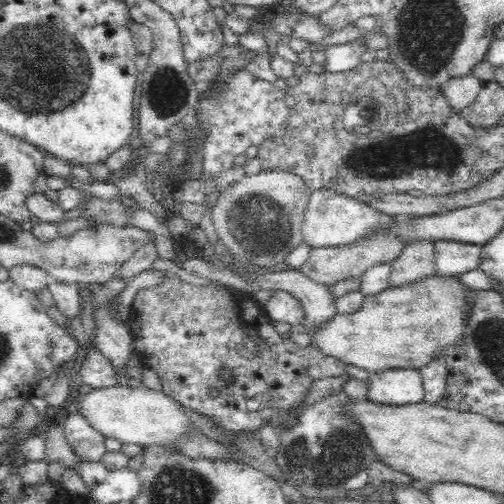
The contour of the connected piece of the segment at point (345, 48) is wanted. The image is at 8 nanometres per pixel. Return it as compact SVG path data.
M355 40L345 44L330 45L323 49L325 61L324 72L346 72L356 68L360 63L360 57L368 50L364 41Z

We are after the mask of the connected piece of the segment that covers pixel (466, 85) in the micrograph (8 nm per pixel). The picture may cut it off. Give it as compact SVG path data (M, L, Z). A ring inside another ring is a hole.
M470 73L468 76L454 77L448 80L446 86L442 86L441 92L448 100L449 108L460 114L470 108L470 104L476 100L484 83Z

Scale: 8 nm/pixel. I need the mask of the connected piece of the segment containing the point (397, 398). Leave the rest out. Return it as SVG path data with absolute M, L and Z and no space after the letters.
M394 368L370 375L367 398L374 403L402 406L424 398L422 375L418 369Z

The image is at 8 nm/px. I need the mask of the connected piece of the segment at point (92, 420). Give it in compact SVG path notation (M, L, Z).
M119 384L110 388L92 389L82 397L77 412L106 438L116 438L122 444L146 447L178 441L180 436L196 428L180 405L163 391Z

